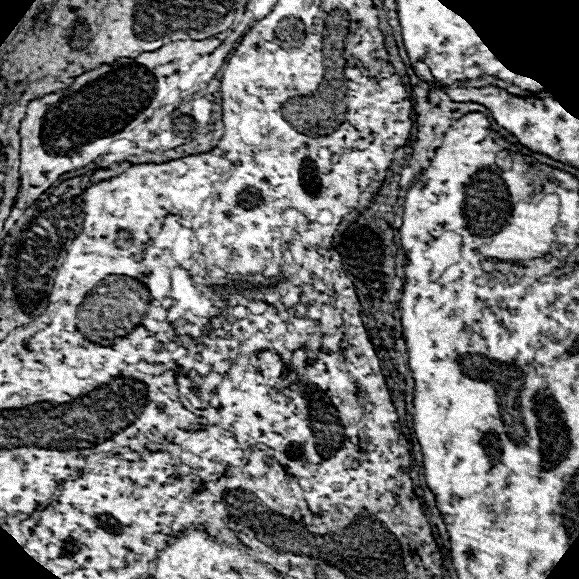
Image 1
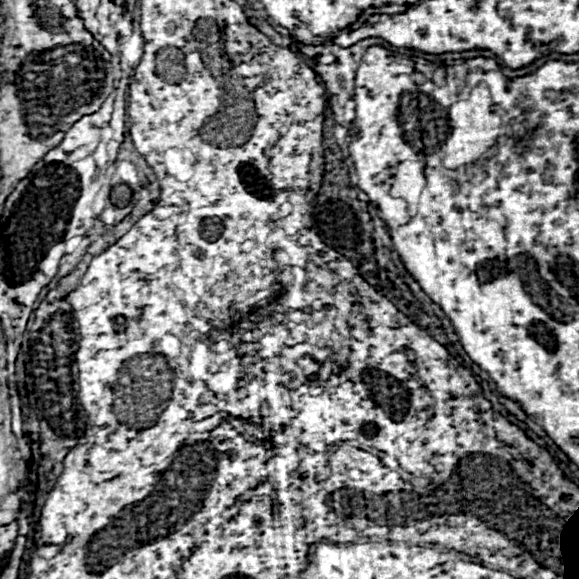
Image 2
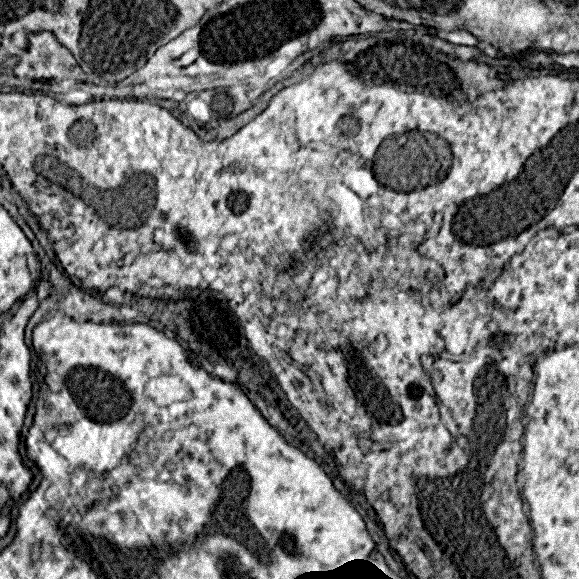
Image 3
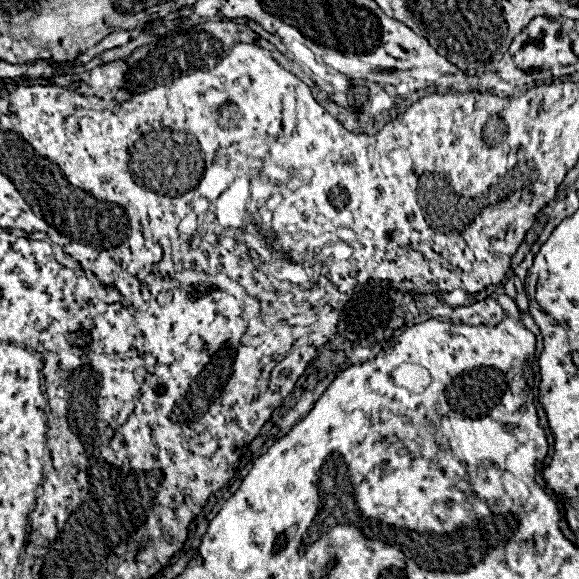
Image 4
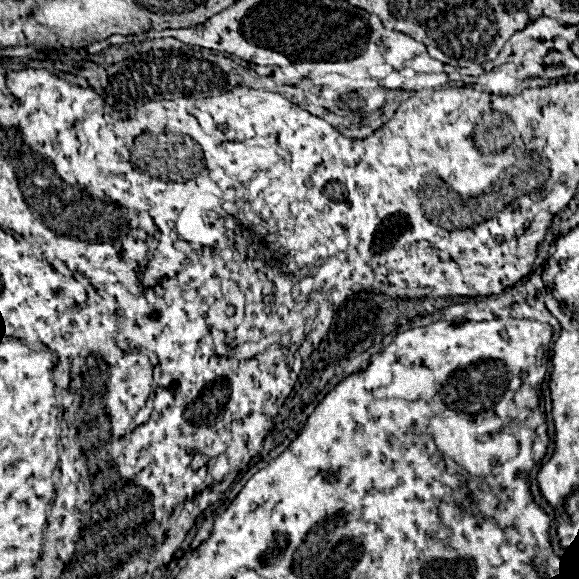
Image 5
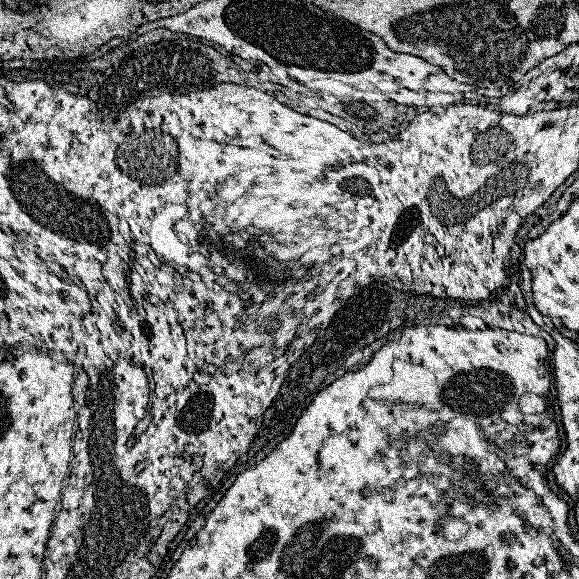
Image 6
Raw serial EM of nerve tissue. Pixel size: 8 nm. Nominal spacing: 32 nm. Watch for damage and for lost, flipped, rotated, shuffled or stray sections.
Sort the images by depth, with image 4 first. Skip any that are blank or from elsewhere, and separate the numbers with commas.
4, 3, 1, 2, 5, 6

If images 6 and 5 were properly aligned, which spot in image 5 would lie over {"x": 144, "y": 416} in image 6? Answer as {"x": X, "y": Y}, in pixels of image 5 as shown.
{"x": 145, "y": 407}

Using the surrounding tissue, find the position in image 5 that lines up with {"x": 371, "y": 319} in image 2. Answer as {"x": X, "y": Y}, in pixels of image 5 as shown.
{"x": 276, "y": 369}

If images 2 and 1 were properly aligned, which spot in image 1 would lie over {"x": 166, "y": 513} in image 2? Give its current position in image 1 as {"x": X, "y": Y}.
{"x": 75, "y": 429}

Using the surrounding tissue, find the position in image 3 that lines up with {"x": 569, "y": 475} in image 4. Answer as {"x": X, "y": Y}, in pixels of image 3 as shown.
{"x": 4, "y": 478}

